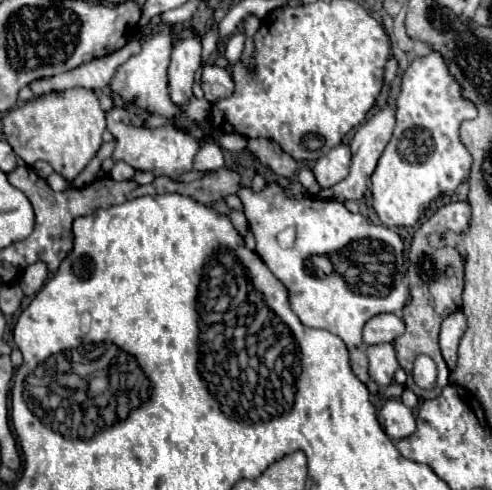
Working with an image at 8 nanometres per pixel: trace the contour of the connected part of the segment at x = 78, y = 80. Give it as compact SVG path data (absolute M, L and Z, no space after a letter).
M133 39L123 49L115 51L111 55L105 55L103 59L93 59L91 63L83 63L83 65L79 65L79 67L63 73L63 75L45 77L45 79L31 83L31 91L35 93L35 97L51 93L51 91L65 91L65 89L71 89L77 85L99 91L109 83L115 69L121 63L125 63L131 55L135 55L137 51L139 51L139 41Z

